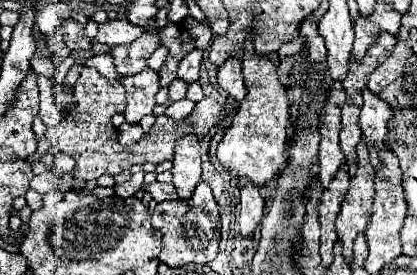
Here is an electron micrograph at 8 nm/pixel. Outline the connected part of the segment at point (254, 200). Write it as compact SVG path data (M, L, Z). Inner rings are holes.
M245 182L241 186L241 234L249 236L265 214L265 200L259 186Z

